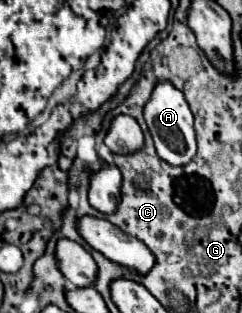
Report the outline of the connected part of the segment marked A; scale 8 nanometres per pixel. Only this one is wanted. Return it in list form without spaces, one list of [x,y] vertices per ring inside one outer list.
[[[158,81],[154,85],[154,91],[144,105],[144,119],[146,119],[148,131],[154,139],[160,159],[168,161],[170,165],[184,165],[194,159],[196,139],[194,139],[194,127],[192,127],[192,111],[182,91],[176,89],[172,81]]]

